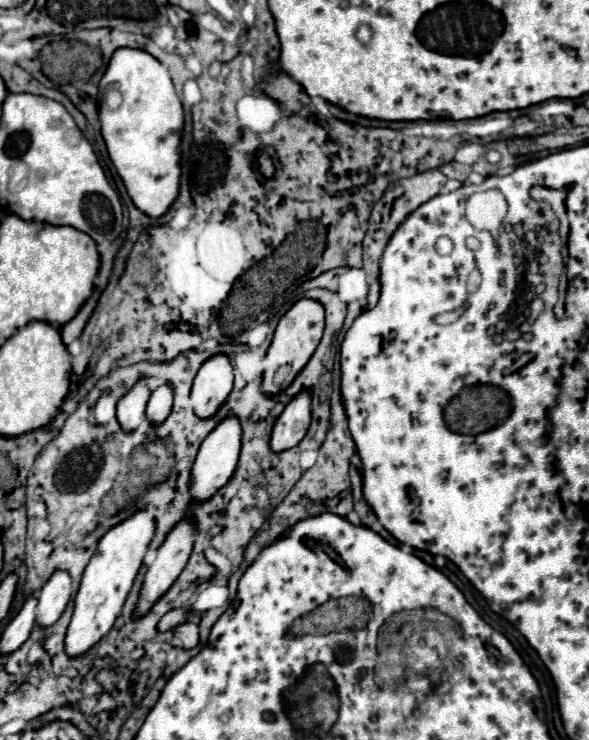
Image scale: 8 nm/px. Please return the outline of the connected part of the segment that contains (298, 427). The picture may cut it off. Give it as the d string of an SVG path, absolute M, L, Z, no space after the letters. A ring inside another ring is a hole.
M301 392L287 404L283 414L277 418L269 438L271 452L283 452L297 446L307 434L309 424L311 424L311 394Z

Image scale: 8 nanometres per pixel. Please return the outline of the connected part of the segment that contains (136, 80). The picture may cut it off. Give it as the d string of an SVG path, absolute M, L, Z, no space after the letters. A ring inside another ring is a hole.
M119 48L119 52L115 52L115 56L111 58L111 64L107 66L105 76L99 82L99 120L101 120L101 134L107 144L107 152L133 204L149 218L163 216L179 194L179 182L181 182L179 162L181 162L181 130L183 130L181 100L175 94L167 68L145 50ZM111 92L121 94L121 104L115 108L111 108L107 102L107 96Z

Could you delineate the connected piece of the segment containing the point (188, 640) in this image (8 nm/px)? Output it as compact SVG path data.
M191 620L175 626L175 628L173 628L173 634L181 640L181 646L183 646L183 648L193 648L193 646L197 646L197 642L199 642L197 624L191 622Z

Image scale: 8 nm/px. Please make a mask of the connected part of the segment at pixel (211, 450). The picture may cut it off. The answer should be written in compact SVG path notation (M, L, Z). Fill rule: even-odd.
M229 416L227 420L219 422L219 426L203 440L203 444L199 448L199 454L191 468L191 480L189 480L191 496L195 500L209 500L221 486L225 486L229 482L229 478L233 476L235 466L237 466L239 448L241 448L239 420L235 420L235 416Z

